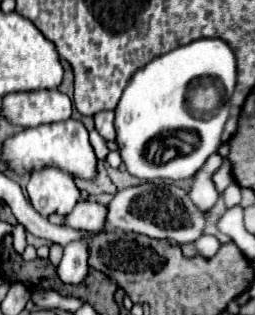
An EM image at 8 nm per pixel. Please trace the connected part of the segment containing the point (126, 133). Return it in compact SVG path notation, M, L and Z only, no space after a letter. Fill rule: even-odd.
M201 38L191 44L179 46L163 56L157 56L147 66L137 70L129 80L117 108L115 130L119 154L127 166L127 172L141 180L181 180L191 178L205 160L221 146L223 126L227 122L227 104L207 120L193 118L185 104L187 86L191 80L211 76L219 78L225 92L233 92L237 82L237 60L219 38Z

